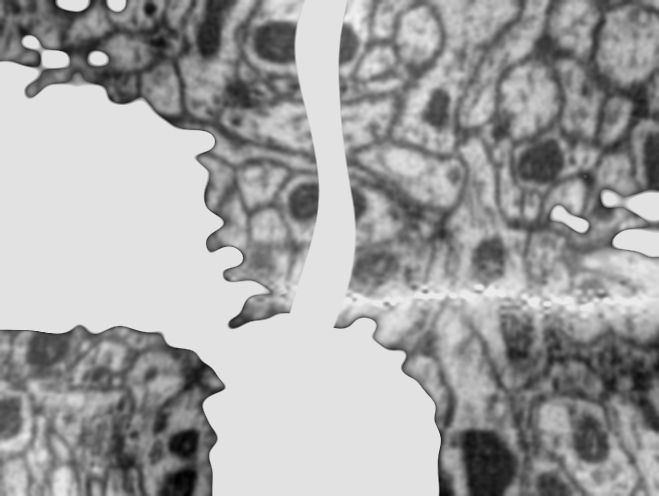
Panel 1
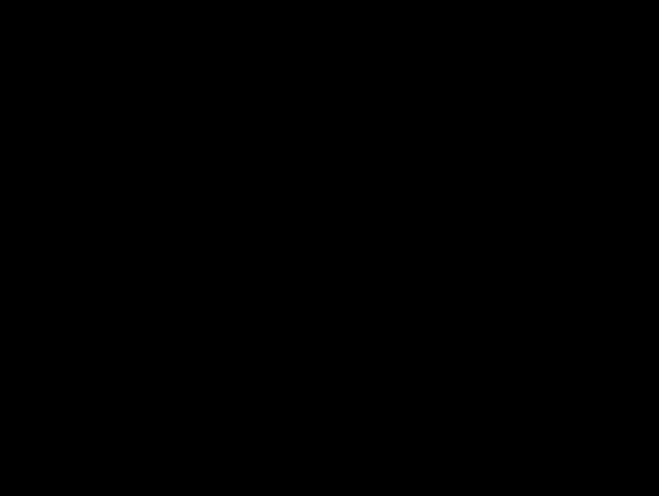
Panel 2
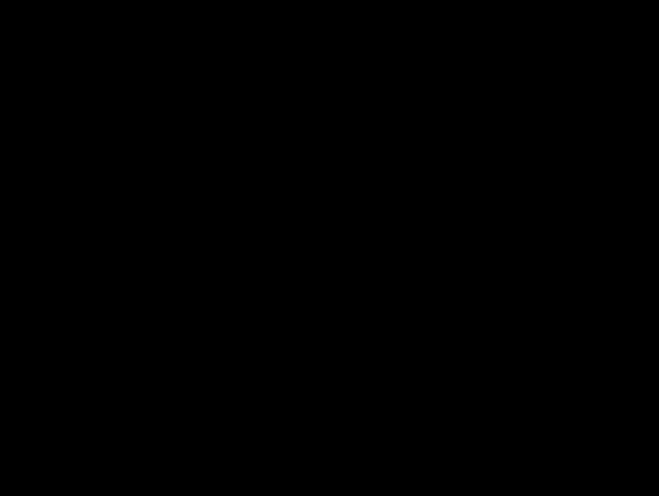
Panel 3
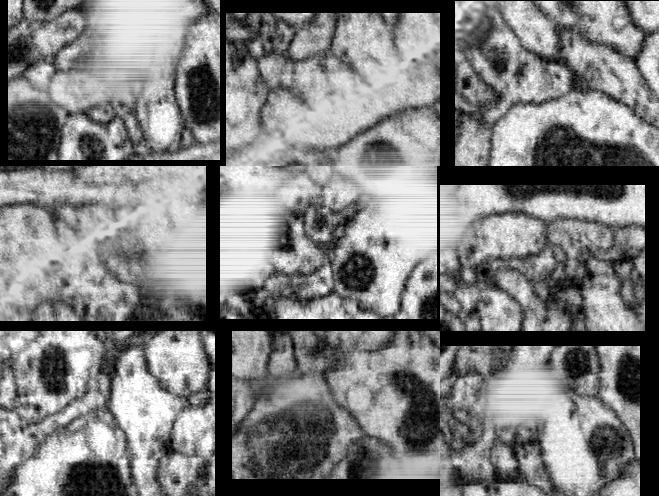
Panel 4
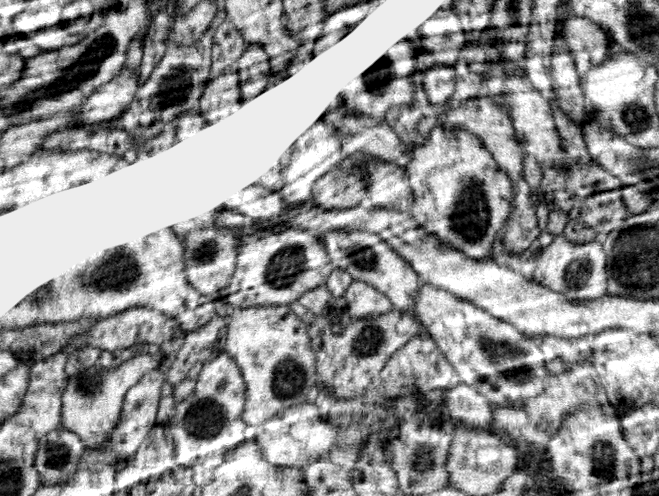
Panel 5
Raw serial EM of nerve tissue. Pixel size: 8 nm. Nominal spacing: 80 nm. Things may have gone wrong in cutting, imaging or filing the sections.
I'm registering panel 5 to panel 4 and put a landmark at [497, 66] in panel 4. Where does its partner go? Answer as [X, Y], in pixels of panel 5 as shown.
[147, 127]

